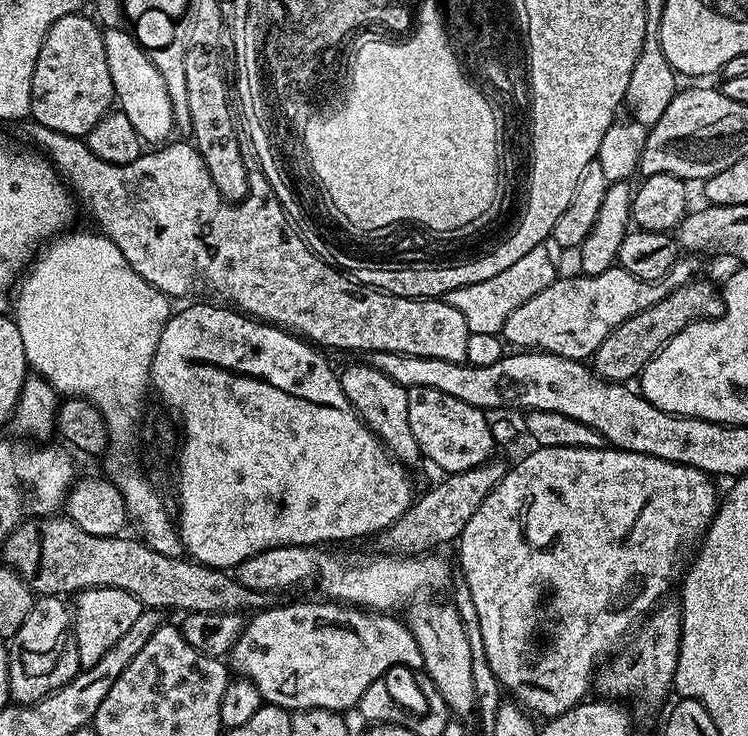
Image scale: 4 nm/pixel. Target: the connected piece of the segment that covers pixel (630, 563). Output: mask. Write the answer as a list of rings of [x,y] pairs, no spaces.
[[[605,446],[605,447],[603,447],[603,448],[541,448],[541,447],[537,447],[537,448],[536,448],[536,449],[535,449],[535,451],[536,451],[536,452],[532,452],[532,453],[530,453],[530,454],[529,454],[529,456],[524,456],[524,457],[522,457],[522,458],[521,458],[521,460],[520,460],[520,461],[518,461],[518,462],[517,462],[517,464],[516,464],[516,465],[515,465],[515,464],[514,464],[514,463],[513,463],[513,464],[512,464],[512,465],[511,465],[511,467],[509,467],[509,469],[508,469],[508,473],[506,473],[506,474],[505,474],[505,476],[504,476],[504,477],[503,477],[503,478],[502,478],[502,482],[501,482],[501,483],[500,483],[500,484],[499,484],[499,485],[498,485],[498,487],[497,487],[497,488],[496,488],[496,489],[495,489],[495,490],[493,490],[493,491],[492,491],[492,492],[491,492],[491,494],[490,494],[490,495],[489,495],[489,496],[488,496],[488,497],[487,497],[487,498],[486,498],[486,499],[484,499],[484,501],[483,501],[483,502],[482,502],[482,506],[478,506],[478,510],[474,510],[474,518],[470,518],[470,522],[466,522],[466,530],[462,530],[462,534],[461,534],[461,535],[460,535],[460,539],[459,539],[459,541],[458,541],[458,547],[460,547],[460,572],[461,572],[461,574],[462,574],[462,575],[464,575],[464,584],[465,584],[465,586],[466,586],[466,587],[468,587],[468,596],[469,596],[469,598],[470,598],[470,599],[472,599],[472,608],[473,608],[473,610],[474,610],[474,611],[476,611],[476,624],[477,624],[477,626],[478,626],[478,627],[480,627],[480,640],[479,640],[479,636],[478,636],[478,644],[479,644],[479,647],[480,647],[480,644],[481,644],[481,646],[482,646],[482,647],[484,647],[484,656],[485,656],[485,658],[486,658],[486,659],[488,659],[488,668],[489,668],[489,670],[490,670],[490,671],[492,671],[492,672],[493,672],[493,674],[494,674],[494,675],[496,675],[496,680],[497,680],[497,682],[498,682],[498,683],[500,683],[500,684],[501,684],[501,686],[502,686],[502,687],[504,687],[504,688],[505,688],[505,690],[506,690],[506,691],[508,691],[508,692],[513,692],[513,694],[514,694],[514,695],[516,695],[516,696],[517,696],[517,697],[516,697],[516,696],[513,696],[513,697],[515,697],[515,699],[516,699],[516,700],[517,700],[517,701],[519,701],[519,703],[520,703],[520,704],[521,704],[521,705],[523,705],[523,707],[524,707],[524,708],[525,708],[525,709],[527,709],[527,711],[528,711],[528,712],[529,712],[529,713],[532,713],[532,714],[535,714],[535,715],[536,715],[536,716],[537,716],[537,717],[539,717],[539,716],[538,716],[538,715],[540,715],[540,716],[544,716],[544,717],[543,717],[543,718],[551,718],[551,717],[553,717],[553,716],[561,716],[561,715],[562,715],[562,714],[563,714],[563,713],[564,713],[564,712],[565,712],[565,711],[566,711],[566,710],[570,710],[570,709],[571,709],[571,708],[572,708],[572,707],[574,707],[574,705],[575,705],[575,704],[578,704],[578,703],[581,703],[581,701],[583,701],[583,700],[584,700],[584,699],[585,699],[585,697],[587,697],[587,696],[588,696],[588,695],[589,695],[589,693],[588,693],[588,694],[587,694],[587,692],[588,692],[588,688],[589,688],[589,692],[590,692],[590,689],[591,689],[591,688],[592,688],[592,687],[593,687],[593,684],[594,684],[594,677],[595,677],[595,676],[596,676],[596,675],[597,675],[597,672],[598,672],[598,667],[597,667],[597,668],[596,668],[596,663],[598,663],[598,662],[599,662],[599,660],[600,660],[600,659],[602,659],[602,658],[603,658],[603,656],[608,656],[608,655],[610,655],[610,656],[609,656],[609,657],[611,657],[611,656],[612,656],[612,655],[613,655],[613,653],[615,653],[615,652],[616,652],[616,651],[617,651],[617,649],[619,649],[619,648],[620,648],[620,647],[621,647],[621,644],[622,644],[622,641],[623,641],[623,640],[624,640],[624,639],[625,639],[625,637],[627,637],[627,636],[628,636],[628,635],[629,635],[629,633],[631,633],[631,632],[632,632],[632,631],[633,631],[633,629],[635,629],[635,628],[636,628],[636,627],[637,627],[637,624],[638,624],[638,622],[640,622],[640,621],[643,621],[643,620],[644,620],[644,619],[645,619],[645,617],[647,617],[647,616],[648,616],[648,615],[649,615],[649,613],[651,613],[651,612],[652,612],[652,611],[653,611],[653,609],[655,609],[655,608],[656,608],[656,607],[657,607],[657,605],[659,605],[659,604],[660,604],[660,603],[661,603],[661,601],[663,601],[663,600],[664,600],[664,599],[665,599],[665,597],[667,597],[667,596],[664,596],[664,595],[666,595],[666,594],[667,594],[667,592],[668,592],[668,591],[670,591],[670,590],[671,590],[671,588],[672,588],[672,587],[674,587],[674,586],[675,586],[675,584],[676,584],[676,587],[677,587],[677,584],[678,584],[678,581],[679,581],[679,580],[680,580],[680,579],[681,579],[681,577],[683,577],[683,576],[684,576],[684,574],[685,574],[685,572],[686,572],[686,562],[685,562],[685,564],[684,564],[684,559],[686,559],[686,558],[687,558],[687,556],[688,556],[688,552],[689,552],[689,556],[690,556],[690,554],[692,554],[692,553],[695,553],[695,552],[696,552],[696,551],[697,551],[697,548],[698,548],[698,545],[699,545],[699,544],[700,544],[700,543],[701,543],[701,541],[703,541],[703,538],[704,538],[704,536],[705,536],[705,535],[706,535],[706,534],[707,534],[707,533],[708,533],[708,528],[709,528],[709,527],[710,527],[710,525],[712,525],[712,520],[713,520],[713,518],[714,518],[714,517],[715,517],[715,516],[716,516],[716,510],[717,510],[717,507],[718,507],[718,496],[717,496],[717,498],[716,498],[716,484],[717,484],[717,481],[716,481],[716,480],[715,480],[715,479],[713,479],[713,477],[711,477],[711,476],[709,476],[709,475],[708,475],[708,473],[706,473],[706,472],[703,472],[703,471],[702,471],[702,470],[698,470],[698,469],[697,469],[697,468],[695,468],[695,467],[694,467],[694,466],[682,466],[682,465],[681,465],[681,464],[675,464],[675,463],[674,463],[674,462],[666,462],[666,461],[665,461],[665,460],[663,460],[663,459],[662,459],[662,458],[654,458],[654,457],[653,457],[653,456],[651,456],[651,455],[650,455],[650,454],[638,454],[638,453],[637,453],[637,452],[627,452],[627,451],[626,451],[626,450],[622,450],[622,449],[621,449],[621,448],[613,448],[613,447],[611,447],[611,446]]]

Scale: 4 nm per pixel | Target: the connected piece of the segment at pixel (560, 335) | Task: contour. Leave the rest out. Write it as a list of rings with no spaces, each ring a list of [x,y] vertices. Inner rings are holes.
[[[682,258],[660,280],[634,278],[634,274],[619,266],[593,276],[561,275],[510,314],[503,327],[503,339],[516,350],[549,352],[562,358],[587,361],[626,318],[634,318],[634,314],[662,302],[662,298],[676,288],[691,282],[697,275],[692,260],[695,259]]]

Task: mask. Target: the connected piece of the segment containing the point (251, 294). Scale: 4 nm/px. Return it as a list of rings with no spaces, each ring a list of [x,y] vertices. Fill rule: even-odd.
[[[36,124],[33,129],[32,140],[37,144],[33,145],[47,156],[52,167],[60,173],[61,180],[67,183],[77,205],[96,219],[95,227],[108,236],[118,250],[122,250],[122,258],[130,262],[132,269],[162,294],[170,298],[188,296],[195,288],[205,284],[210,291],[225,296],[228,299],[225,301],[231,302],[239,311],[266,324],[291,330],[324,350],[341,348],[344,352],[361,354],[418,354],[422,358],[465,363],[469,330],[462,313],[442,298],[402,298],[359,284],[347,271],[315,256],[284,213],[277,189],[259,170],[251,173],[247,198],[229,202],[218,194],[214,178],[210,178],[210,170],[206,170],[206,162],[202,162],[202,154],[198,154],[195,144],[191,142],[168,142],[159,149],[161,152],[157,156],[141,154],[134,158],[134,162],[115,164],[102,162],[102,158],[91,152],[79,136],[67,136],[41,124]]]

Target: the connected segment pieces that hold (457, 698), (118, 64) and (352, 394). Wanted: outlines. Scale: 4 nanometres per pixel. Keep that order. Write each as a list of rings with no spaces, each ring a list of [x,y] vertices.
[[[416,602],[407,609],[408,616],[406,615],[406,623],[408,629],[414,634],[414,642],[418,642],[418,648],[422,650],[422,658],[424,659],[423,671],[427,672],[430,679],[434,682],[434,686],[438,686],[438,690],[442,694],[442,698],[448,704],[449,713],[455,714],[456,712],[460,716],[468,716],[476,708],[476,668],[472,665],[472,644],[474,648],[474,640],[468,637],[468,632],[464,629],[464,620],[460,617],[460,612],[452,604],[420,604],[421,602]]]
[[[107,29],[104,35],[106,66],[109,67],[113,95],[119,108],[130,119],[130,124],[147,145],[155,146],[165,143],[173,133],[173,108],[161,74],[145,50],[133,39],[129,31],[123,29]]]
[[[367,362],[348,364],[339,369],[340,385],[346,398],[354,406],[356,413],[364,420],[367,428],[380,437],[384,447],[405,466],[421,463],[420,447],[410,430],[410,414],[408,413],[408,389],[398,386],[398,382],[386,378],[382,370],[374,370]]]

